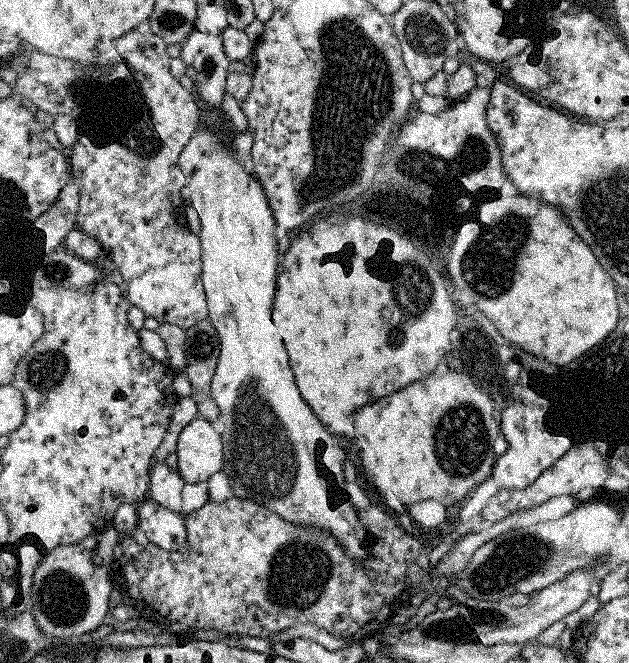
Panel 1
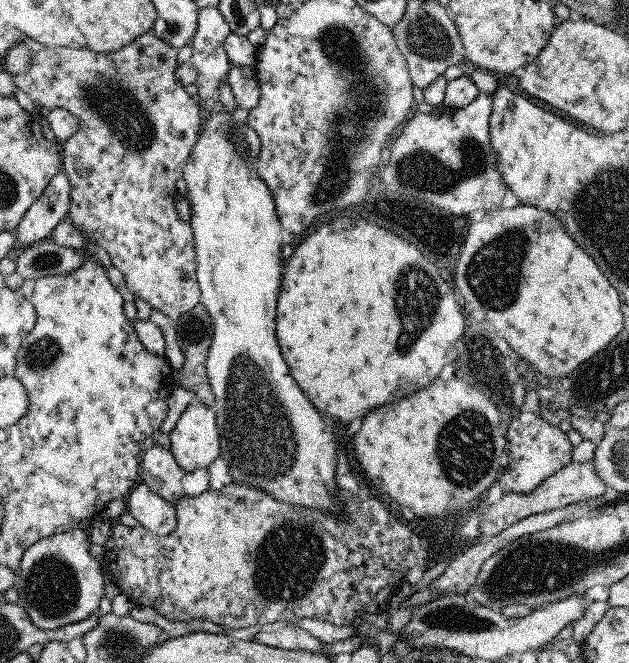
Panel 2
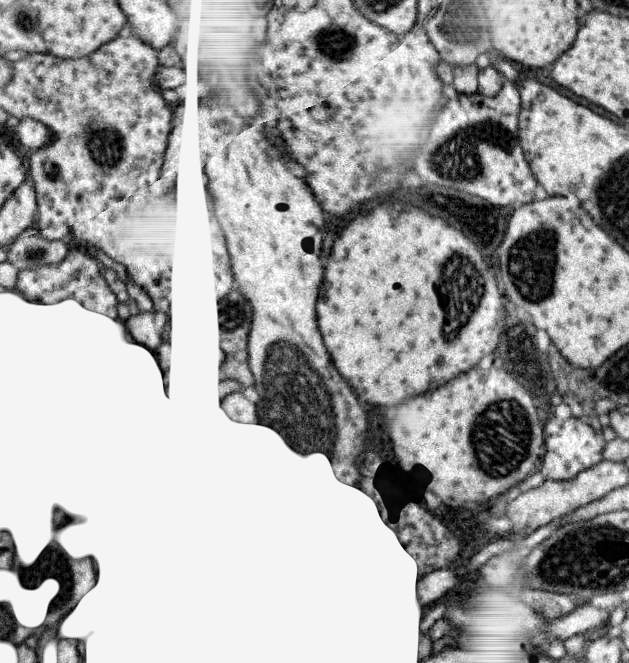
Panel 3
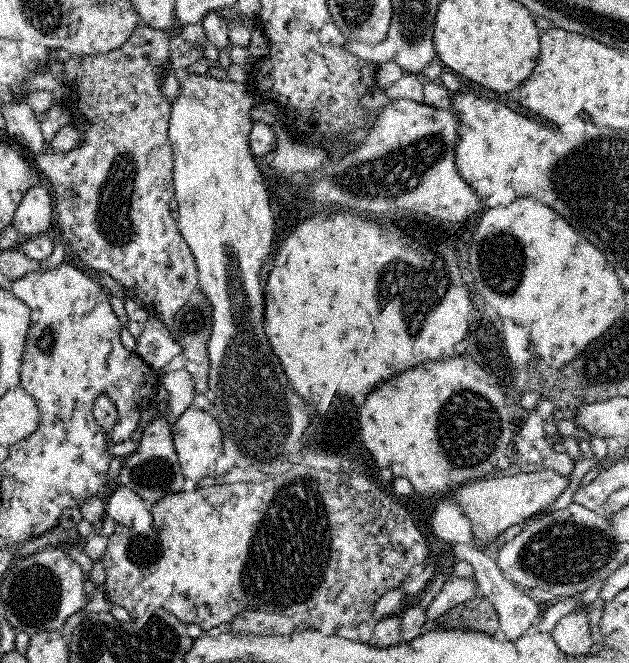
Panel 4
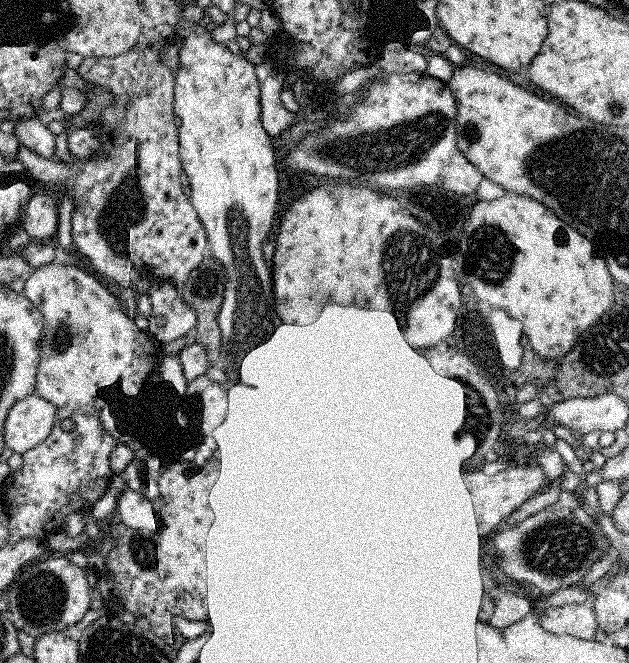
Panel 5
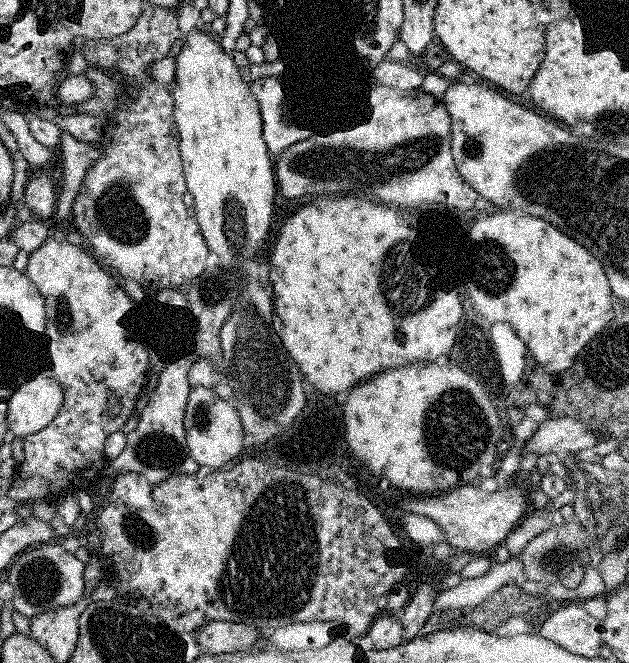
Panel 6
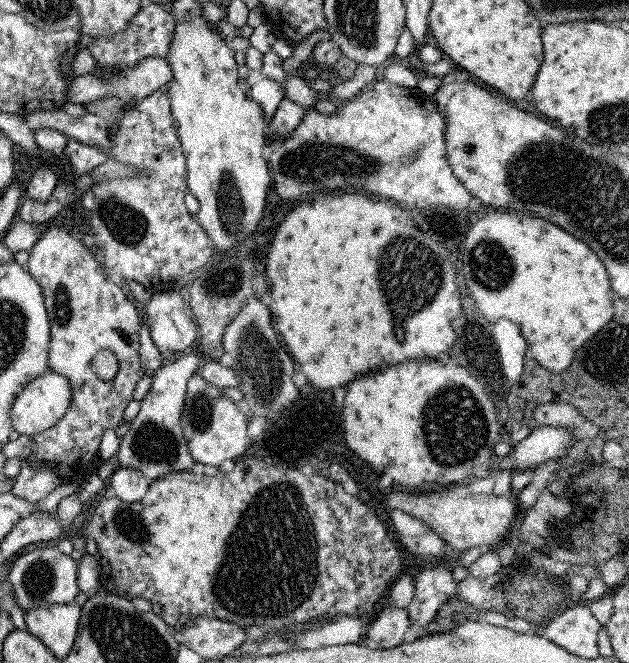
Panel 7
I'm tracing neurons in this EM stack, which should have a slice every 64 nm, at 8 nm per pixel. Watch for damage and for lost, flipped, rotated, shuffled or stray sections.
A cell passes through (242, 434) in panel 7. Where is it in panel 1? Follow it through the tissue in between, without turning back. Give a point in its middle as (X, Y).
(198, 455)

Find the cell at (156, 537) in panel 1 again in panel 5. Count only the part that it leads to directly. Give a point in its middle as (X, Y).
(134, 509)

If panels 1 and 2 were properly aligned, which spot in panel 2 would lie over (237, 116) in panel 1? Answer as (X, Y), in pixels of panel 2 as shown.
(243, 126)

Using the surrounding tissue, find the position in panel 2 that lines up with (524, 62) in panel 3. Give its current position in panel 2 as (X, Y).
(493, 70)

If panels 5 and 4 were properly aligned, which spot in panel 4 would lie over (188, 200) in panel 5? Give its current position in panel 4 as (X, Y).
(180, 226)

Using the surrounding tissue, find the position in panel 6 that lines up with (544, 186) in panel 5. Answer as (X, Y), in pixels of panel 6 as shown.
(545, 202)

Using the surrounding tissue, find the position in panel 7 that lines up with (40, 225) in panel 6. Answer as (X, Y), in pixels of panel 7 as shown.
(40, 225)

